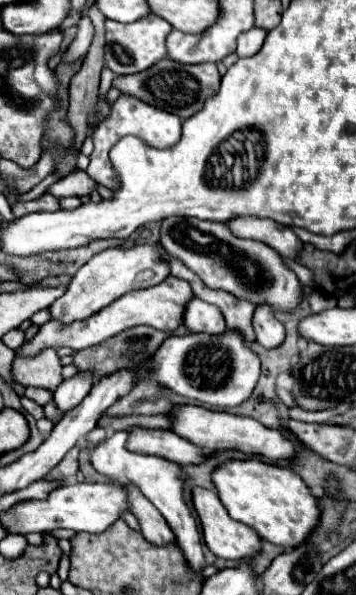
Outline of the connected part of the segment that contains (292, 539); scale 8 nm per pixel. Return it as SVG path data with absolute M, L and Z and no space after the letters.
M227 459L223 465L215 467L211 479L231 519L249 525L259 533L259 537L285 549L303 543L319 521L315 497L309 493L303 479L299 479L299 475L287 467L277 467L259 459Z

